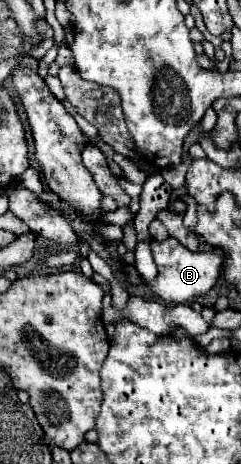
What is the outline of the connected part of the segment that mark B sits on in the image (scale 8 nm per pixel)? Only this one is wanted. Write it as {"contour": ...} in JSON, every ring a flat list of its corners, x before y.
{"contour":[[166,238,164,242,152,240,150,242,152,248,152,256,154,262,158,266,158,282,154,282,152,292,158,294,164,302,192,302,196,298,206,296,218,282,220,278,220,270,222,270,222,262,224,262,224,254,222,250,198,250,198,252,190,252,188,248,184,248,176,238]]}

